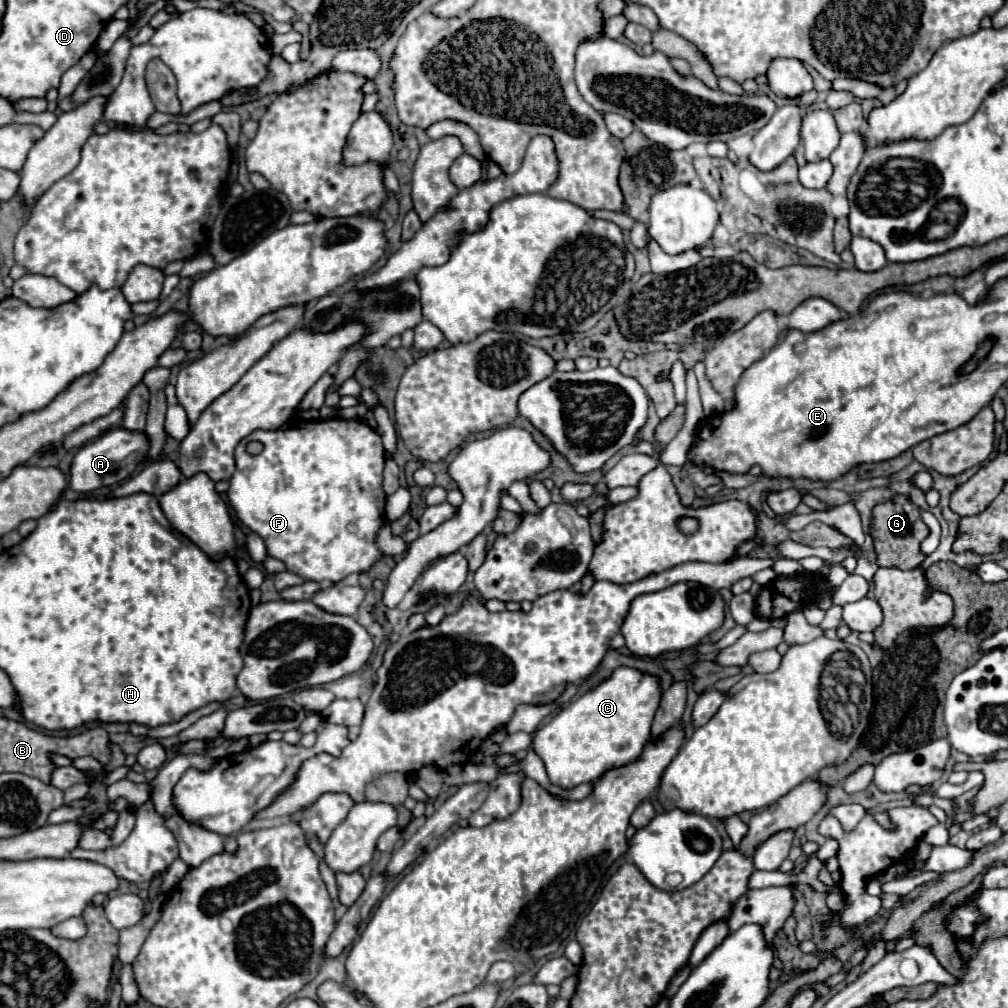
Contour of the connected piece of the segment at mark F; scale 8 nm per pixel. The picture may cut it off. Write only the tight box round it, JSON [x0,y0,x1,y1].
[227,418,385,584]

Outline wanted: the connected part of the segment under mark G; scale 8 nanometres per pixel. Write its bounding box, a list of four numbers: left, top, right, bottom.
[871,496,929,570]

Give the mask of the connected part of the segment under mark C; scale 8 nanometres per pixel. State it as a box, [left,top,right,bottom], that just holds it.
[533,668,661,788]

